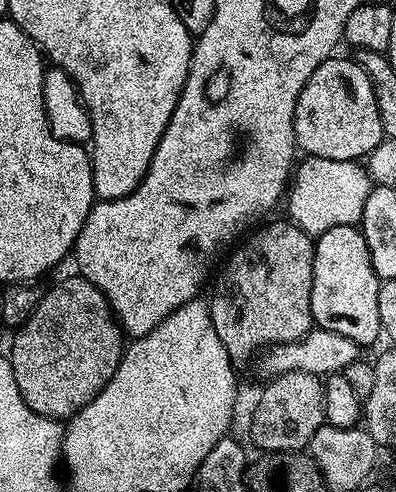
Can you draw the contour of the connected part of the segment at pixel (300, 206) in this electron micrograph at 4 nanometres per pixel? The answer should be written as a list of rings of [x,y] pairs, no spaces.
[[[307,156],[304,161],[298,165],[289,188],[290,219],[308,234],[318,234],[333,226],[358,225],[373,187],[366,167],[354,160],[330,160],[320,156]]]

